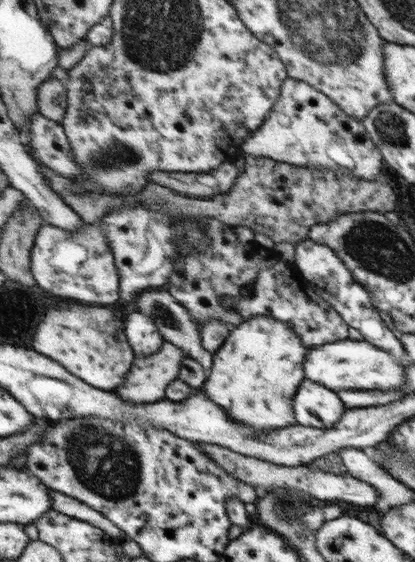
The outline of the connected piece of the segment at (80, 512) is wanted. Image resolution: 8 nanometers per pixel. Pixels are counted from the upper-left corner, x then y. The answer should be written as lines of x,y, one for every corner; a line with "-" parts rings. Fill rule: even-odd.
52,489
49,491
51,491
51,499
53,499
53,509
67,516
83,520
83,522
94,524
105,530
105,532
115,540
117,540
119,534
121,534
122,530
115,522
98,510
91,508
91,506
85,504
85,502
81,502
81,500
77,500
76,498

